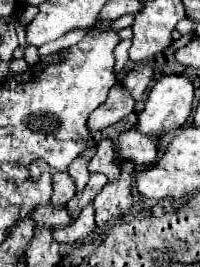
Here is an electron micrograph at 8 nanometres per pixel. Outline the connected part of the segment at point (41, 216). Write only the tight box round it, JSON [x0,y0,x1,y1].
[31,202,71,230]

